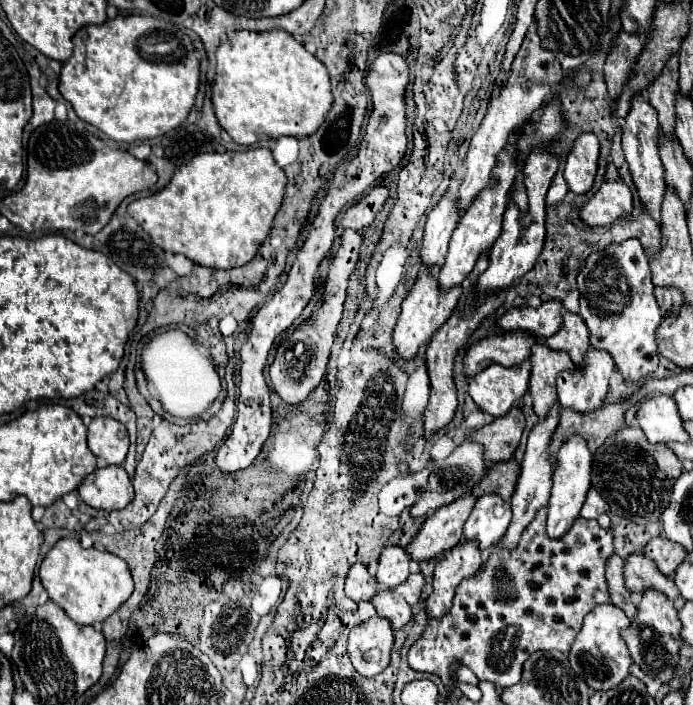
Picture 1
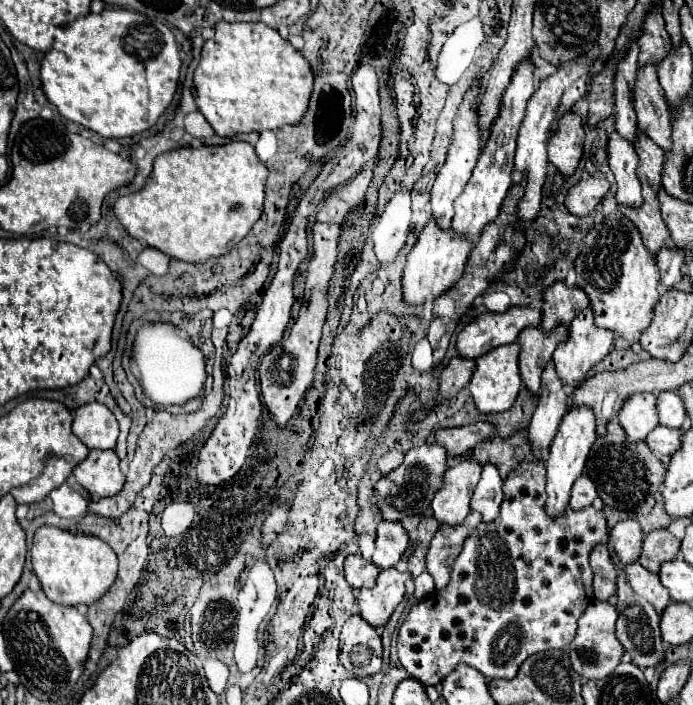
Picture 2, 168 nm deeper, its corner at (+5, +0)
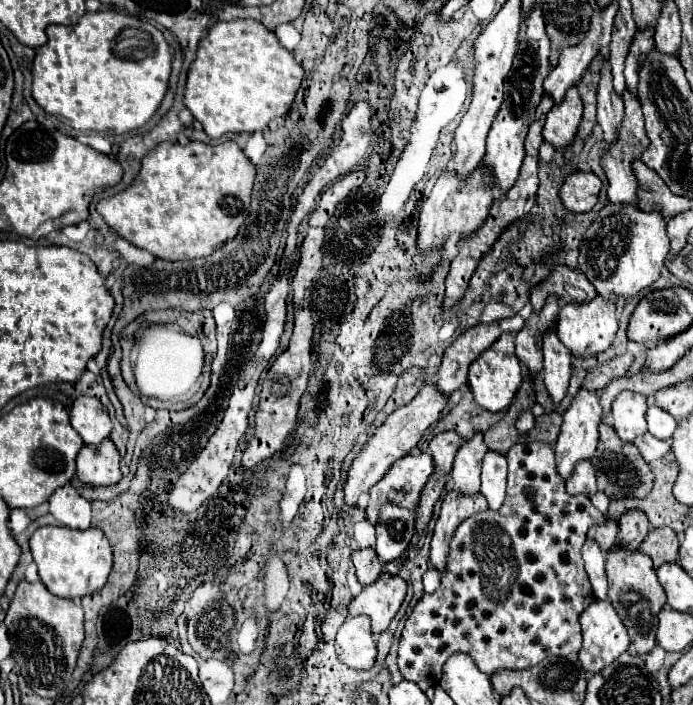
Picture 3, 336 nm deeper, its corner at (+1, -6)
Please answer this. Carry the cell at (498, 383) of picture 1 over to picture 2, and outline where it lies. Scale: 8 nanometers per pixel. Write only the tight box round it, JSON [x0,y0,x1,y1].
[469,343,521,413]

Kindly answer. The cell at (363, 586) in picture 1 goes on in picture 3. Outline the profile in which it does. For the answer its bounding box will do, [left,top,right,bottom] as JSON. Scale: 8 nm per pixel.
[351,549,381,585]

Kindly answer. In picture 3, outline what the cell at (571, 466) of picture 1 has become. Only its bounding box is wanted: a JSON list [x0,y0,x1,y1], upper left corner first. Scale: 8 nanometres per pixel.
[555,387,601,479]

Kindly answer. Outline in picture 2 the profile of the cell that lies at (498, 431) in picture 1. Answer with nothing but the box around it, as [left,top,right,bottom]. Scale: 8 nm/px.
[435,421,497,465]

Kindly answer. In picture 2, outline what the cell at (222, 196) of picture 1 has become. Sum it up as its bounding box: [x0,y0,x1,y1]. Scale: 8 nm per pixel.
[113,141,269,263]

